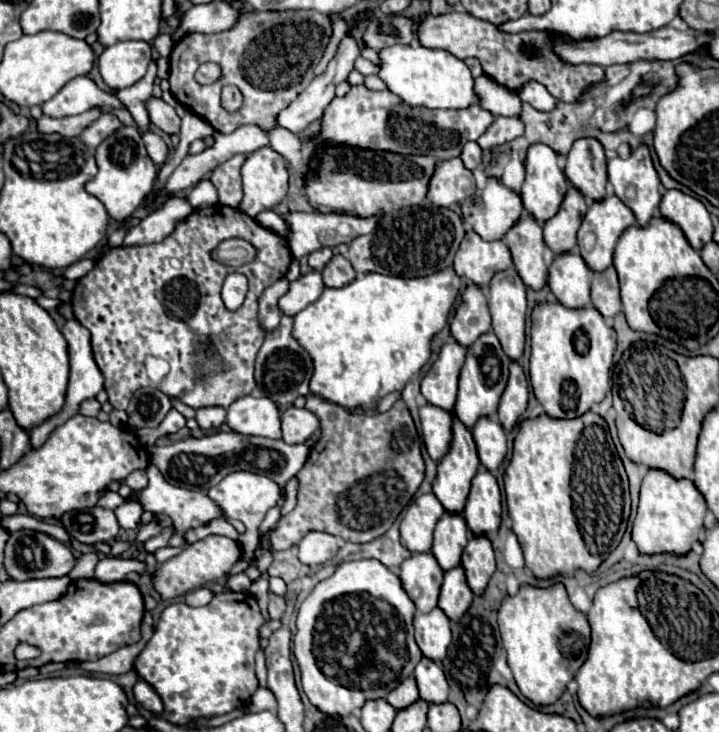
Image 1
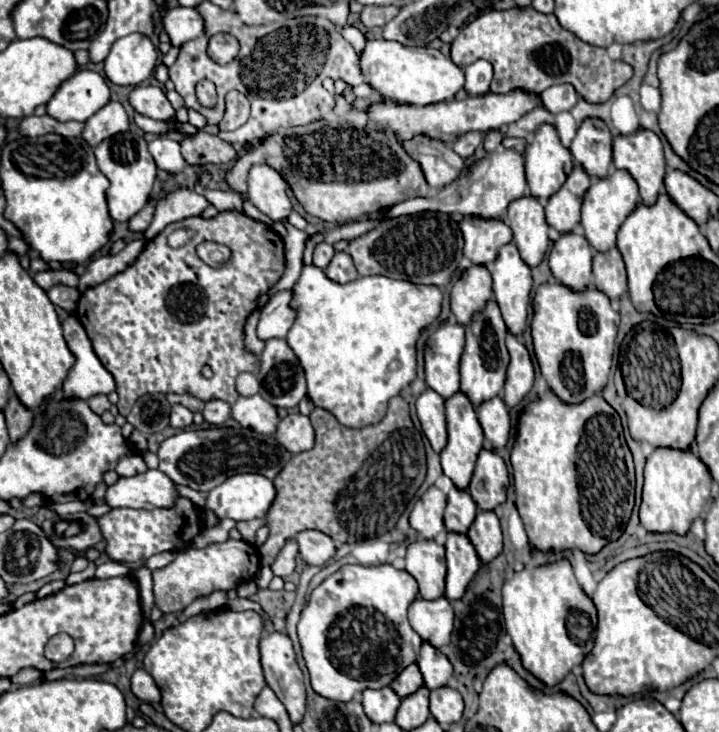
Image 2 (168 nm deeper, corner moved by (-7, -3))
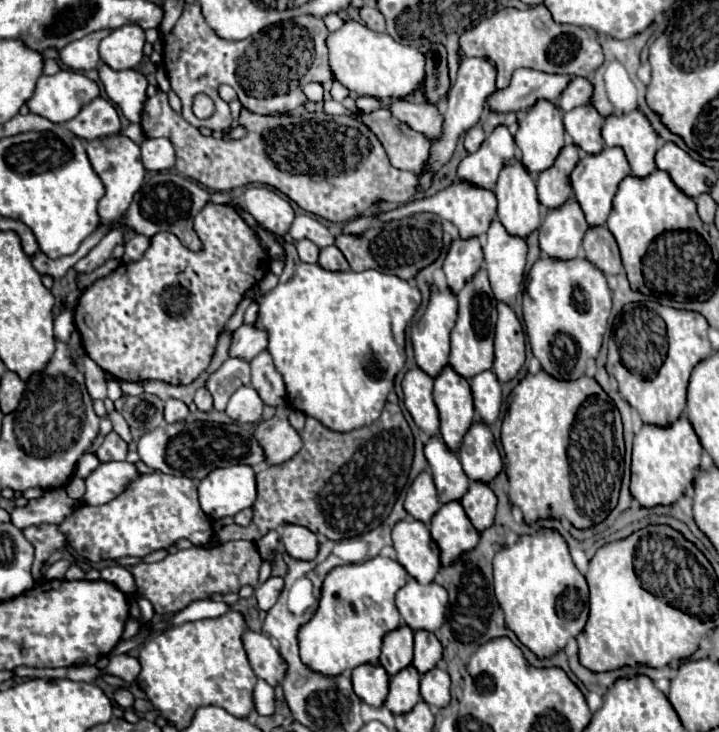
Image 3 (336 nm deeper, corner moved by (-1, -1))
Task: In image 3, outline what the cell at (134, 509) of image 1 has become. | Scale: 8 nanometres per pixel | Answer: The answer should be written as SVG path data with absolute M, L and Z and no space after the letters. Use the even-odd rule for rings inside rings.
M58 487L46 491L42 499L32 499L26 507L16 507L10 513L10 521L20 529L40 523L62 523L66 517L70 517L70 513L74 513L78 505L78 501L66 495L64 487Z

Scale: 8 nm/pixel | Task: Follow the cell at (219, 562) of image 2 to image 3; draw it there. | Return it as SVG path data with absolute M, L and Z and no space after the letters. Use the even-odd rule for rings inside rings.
M228 541L214 549L184 549L170 553L158 563L138 563L132 567L138 591L152 603L154 611L176 613L196 599L208 599L214 593L238 593L244 585L258 583L258 569L262 565L256 543L252 541Z

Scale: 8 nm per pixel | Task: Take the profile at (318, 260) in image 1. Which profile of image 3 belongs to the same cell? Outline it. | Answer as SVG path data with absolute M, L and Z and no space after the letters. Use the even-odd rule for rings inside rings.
M300 239L296 241L296 249L298 249L298 255L304 263L316 263L318 261L318 245L314 245L310 239Z

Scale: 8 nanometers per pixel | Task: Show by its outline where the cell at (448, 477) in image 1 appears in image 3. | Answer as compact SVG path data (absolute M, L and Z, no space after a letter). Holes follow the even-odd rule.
M448 365L434 379L434 403L440 413L440 435L452 453L458 453L462 433L474 423L470 385Z

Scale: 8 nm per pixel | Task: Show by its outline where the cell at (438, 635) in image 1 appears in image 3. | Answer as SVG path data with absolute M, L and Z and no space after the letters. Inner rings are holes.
M410 579L396 593L396 607L402 621L412 631L438 631L448 605L448 593L436 583L420 585L416 579Z

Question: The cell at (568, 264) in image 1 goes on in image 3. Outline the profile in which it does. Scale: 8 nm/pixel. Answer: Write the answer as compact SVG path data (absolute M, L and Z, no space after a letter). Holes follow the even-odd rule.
M568 201L558 209L550 209L540 227L540 249L546 257L570 261L580 257L582 237L588 231L584 213L576 201Z

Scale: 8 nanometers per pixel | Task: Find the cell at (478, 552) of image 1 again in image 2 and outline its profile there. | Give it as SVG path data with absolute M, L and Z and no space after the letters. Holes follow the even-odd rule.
M478 511L466 535L474 543L482 563L490 563L502 551L502 529L494 511Z

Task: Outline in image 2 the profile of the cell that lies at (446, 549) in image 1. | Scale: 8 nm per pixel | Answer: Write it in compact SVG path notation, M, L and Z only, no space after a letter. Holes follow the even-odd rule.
M452 487L448 493L448 505L444 513L444 525L448 531L468 531L472 519L476 517L476 501L466 489Z

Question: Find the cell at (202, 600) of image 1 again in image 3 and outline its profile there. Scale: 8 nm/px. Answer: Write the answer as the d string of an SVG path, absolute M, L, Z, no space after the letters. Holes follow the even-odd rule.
M248 465L214 469L198 485L198 497L204 513L212 519L234 517L256 501L256 473Z

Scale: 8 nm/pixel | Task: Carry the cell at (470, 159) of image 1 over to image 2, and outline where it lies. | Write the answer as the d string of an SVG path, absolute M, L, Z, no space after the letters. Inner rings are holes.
M468 131L464 135L460 135L454 143L452 143L452 149L460 155L460 157L470 157L474 153L474 149L482 143L482 133L478 131Z

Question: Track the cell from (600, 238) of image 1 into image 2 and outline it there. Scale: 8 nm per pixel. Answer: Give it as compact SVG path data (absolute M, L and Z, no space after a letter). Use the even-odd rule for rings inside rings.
M614 169L614 173L592 181L592 185L582 197L582 221L580 223L594 251L608 251L610 247L616 245L616 231L620 223L628 217L628 213L636 209L638 199L640 199L638 185L632 179L632 175L624 169Z

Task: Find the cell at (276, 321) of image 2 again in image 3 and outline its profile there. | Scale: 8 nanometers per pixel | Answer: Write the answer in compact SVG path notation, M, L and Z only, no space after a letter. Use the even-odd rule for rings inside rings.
M254 323L242 325L232 335L230 355L252 361L252 357L256 357L260 351L264 351L266 345L268 345L268 337L266 337L266 333L262 333L262 329L254 329Z

